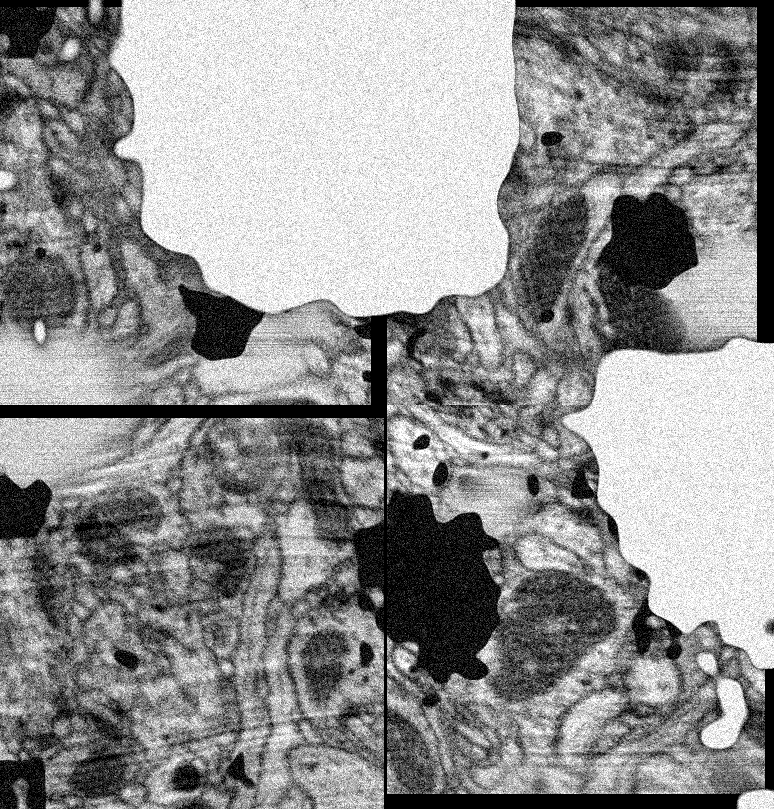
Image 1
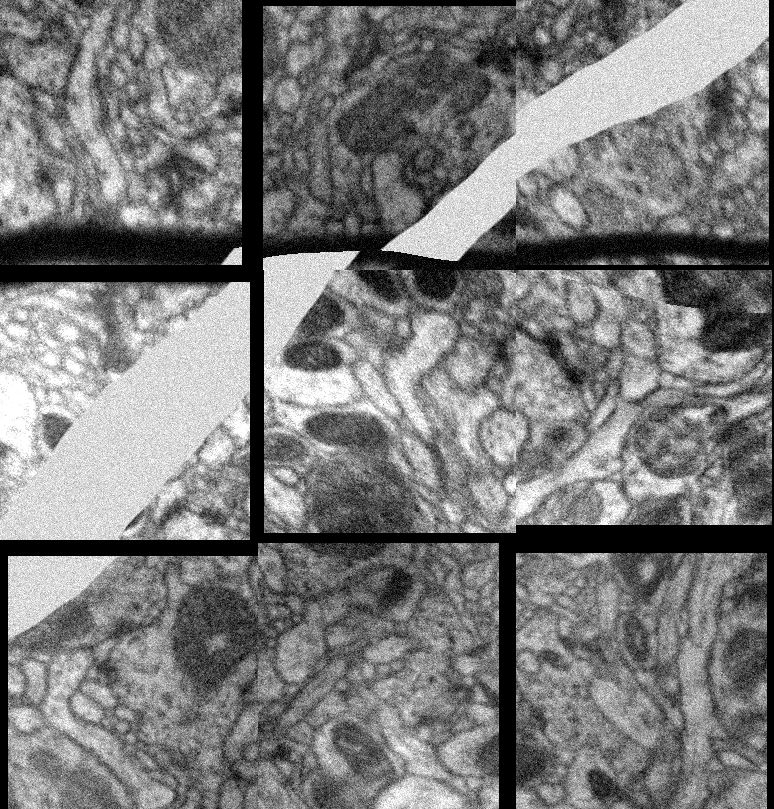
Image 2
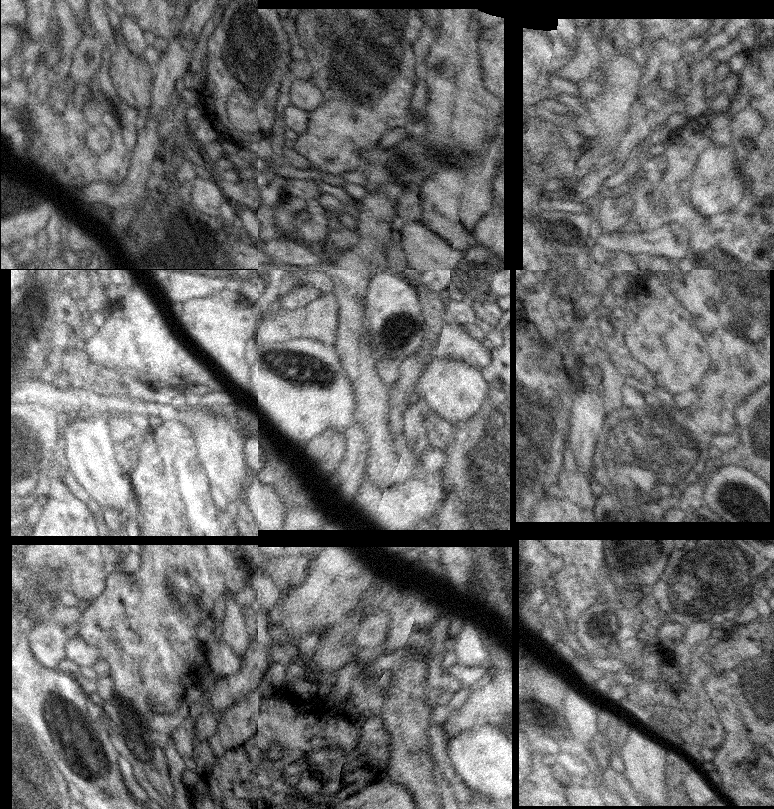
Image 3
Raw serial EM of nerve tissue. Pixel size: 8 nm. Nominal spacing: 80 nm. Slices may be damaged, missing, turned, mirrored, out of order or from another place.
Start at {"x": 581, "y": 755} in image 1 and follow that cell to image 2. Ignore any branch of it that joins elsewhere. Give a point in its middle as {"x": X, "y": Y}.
{"x": 250, "y": 725}

